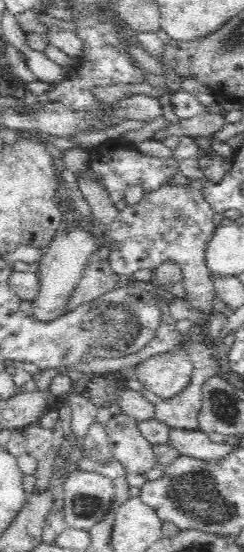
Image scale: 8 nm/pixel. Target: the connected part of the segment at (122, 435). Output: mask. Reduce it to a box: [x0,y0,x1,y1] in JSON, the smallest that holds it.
[104,412,158,474]

